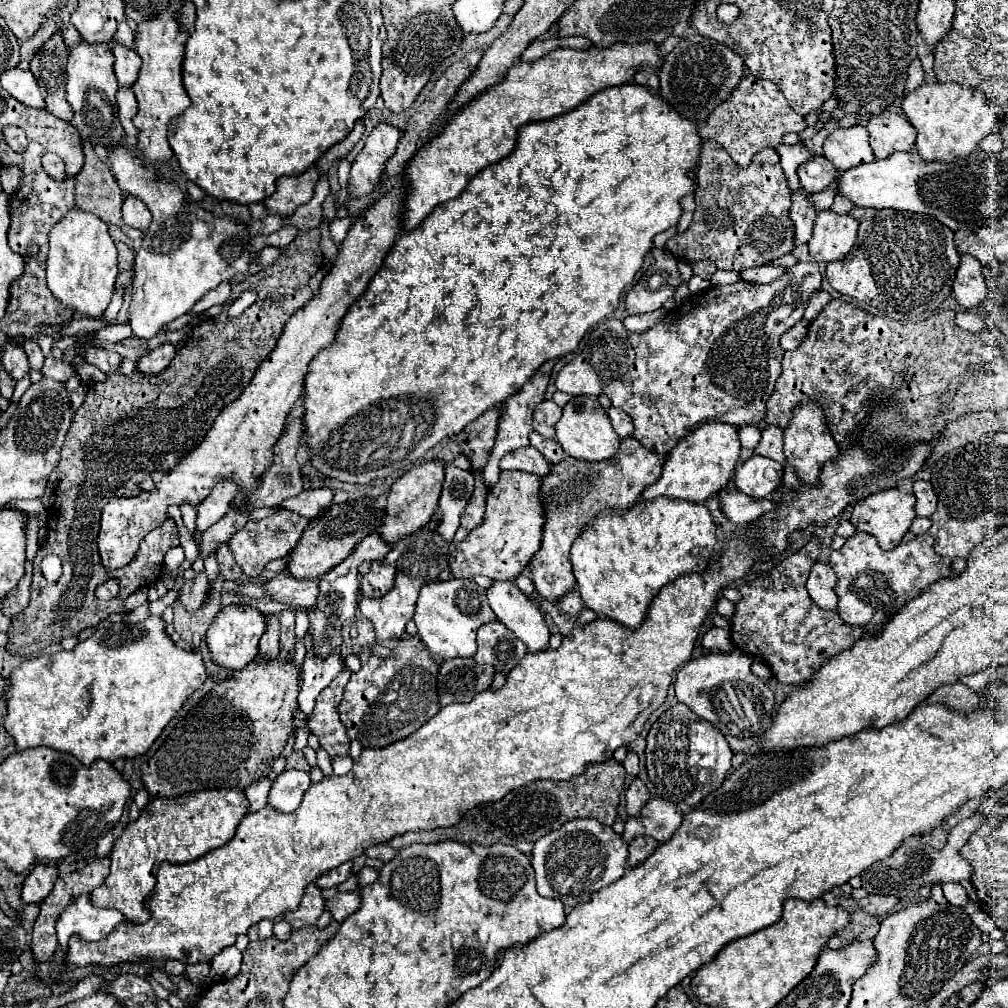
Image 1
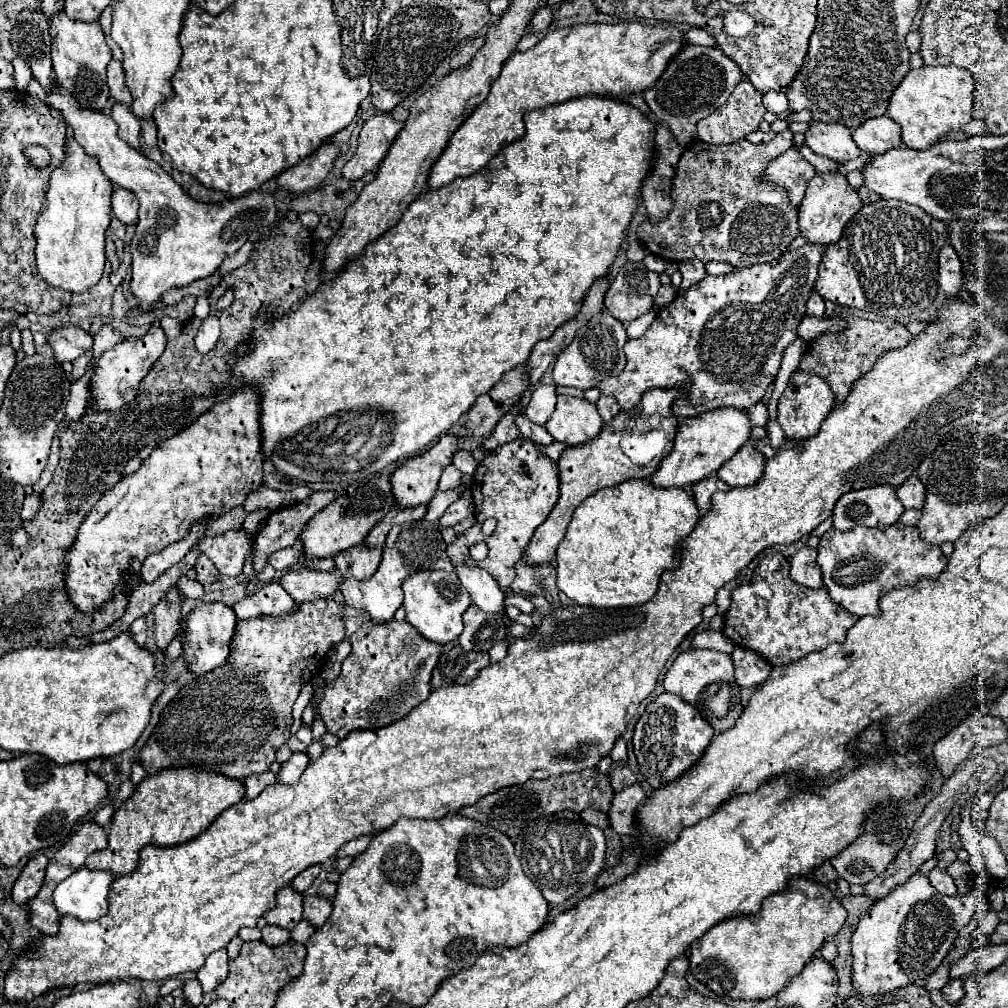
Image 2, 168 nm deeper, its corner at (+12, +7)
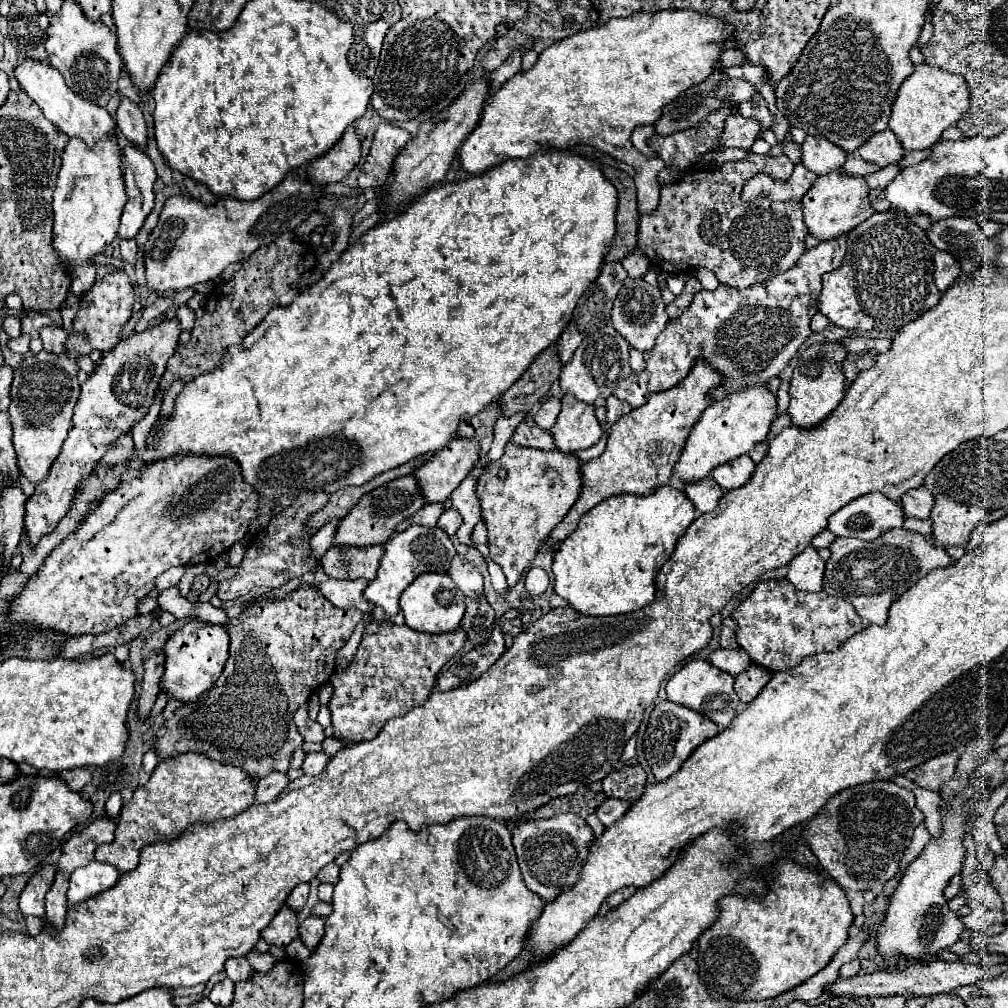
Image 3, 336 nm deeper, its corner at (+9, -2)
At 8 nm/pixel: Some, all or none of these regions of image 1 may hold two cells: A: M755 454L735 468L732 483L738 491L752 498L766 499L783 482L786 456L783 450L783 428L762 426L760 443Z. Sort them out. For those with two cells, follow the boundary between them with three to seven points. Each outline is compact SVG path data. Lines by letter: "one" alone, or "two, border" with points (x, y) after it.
A: two, border (755, 453), (770, 457), (783, 464)

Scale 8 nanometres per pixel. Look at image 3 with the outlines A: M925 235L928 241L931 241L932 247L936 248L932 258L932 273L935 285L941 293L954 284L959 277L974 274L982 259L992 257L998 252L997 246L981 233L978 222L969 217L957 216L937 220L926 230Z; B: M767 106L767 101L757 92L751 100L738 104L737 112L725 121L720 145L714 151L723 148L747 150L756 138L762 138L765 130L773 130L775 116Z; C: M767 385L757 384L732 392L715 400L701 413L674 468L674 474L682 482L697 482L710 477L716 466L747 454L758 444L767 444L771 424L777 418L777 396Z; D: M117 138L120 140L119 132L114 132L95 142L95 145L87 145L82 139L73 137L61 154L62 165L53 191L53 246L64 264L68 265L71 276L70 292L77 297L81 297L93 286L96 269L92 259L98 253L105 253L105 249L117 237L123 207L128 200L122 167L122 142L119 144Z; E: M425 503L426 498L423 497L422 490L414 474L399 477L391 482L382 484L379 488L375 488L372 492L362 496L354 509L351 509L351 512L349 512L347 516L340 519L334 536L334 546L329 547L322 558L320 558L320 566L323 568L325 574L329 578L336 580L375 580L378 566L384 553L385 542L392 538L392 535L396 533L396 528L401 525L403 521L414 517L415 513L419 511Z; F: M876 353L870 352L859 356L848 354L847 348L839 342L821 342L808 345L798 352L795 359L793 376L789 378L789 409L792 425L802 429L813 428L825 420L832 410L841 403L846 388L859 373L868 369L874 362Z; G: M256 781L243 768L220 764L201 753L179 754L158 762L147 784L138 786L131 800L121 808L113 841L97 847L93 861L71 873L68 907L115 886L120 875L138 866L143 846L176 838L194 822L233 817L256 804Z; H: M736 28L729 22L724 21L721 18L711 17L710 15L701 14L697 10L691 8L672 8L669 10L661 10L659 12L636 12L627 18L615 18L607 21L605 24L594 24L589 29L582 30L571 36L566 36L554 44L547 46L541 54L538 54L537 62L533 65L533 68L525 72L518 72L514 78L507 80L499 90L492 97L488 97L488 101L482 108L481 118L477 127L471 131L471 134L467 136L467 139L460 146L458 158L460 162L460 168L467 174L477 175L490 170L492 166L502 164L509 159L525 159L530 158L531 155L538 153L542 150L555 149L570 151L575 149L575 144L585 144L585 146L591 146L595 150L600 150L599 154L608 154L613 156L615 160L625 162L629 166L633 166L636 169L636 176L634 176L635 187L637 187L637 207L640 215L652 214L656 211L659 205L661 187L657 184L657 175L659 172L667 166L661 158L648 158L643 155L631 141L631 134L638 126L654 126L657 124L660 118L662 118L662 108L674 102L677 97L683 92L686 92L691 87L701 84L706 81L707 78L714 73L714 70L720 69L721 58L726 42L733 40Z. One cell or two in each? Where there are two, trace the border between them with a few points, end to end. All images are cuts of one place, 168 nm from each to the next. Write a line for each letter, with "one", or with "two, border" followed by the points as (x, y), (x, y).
A: two, border (936, 251), (945, 250), (950, 253), (956, 259), (962, 275)
B: two, border (737, 113), (750, 117), (756, 123), (759, 127), (757, 131), (758, 136)
C: one
D: one
E: two, border (334, 545), (360, 546), (375, 543), (383, 545)
F: two, border (847, 352), (842, 361), (842, 372), (848, 384)
G: two, border (94, 859), (110, 863), (120, 874)
H: one

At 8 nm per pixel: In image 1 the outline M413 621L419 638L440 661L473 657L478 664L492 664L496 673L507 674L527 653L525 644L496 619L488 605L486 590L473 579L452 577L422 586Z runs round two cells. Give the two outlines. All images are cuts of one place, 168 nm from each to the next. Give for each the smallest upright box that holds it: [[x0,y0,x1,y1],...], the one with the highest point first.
[[413,578,496,660],[473,619,526,674]]

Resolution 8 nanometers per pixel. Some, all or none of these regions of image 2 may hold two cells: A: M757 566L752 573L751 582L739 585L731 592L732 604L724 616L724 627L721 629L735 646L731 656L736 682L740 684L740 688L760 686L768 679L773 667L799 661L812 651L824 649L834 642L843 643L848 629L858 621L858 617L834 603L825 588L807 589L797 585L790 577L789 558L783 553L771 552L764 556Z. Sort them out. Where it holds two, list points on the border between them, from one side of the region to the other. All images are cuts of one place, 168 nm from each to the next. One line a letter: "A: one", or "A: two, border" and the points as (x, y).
A: two, border (735, 646), (757, 652), (773, 666)

